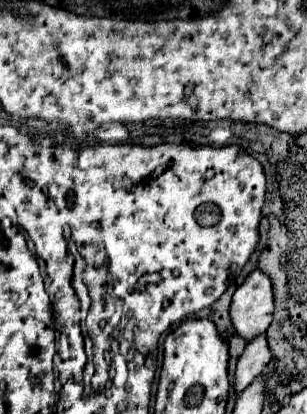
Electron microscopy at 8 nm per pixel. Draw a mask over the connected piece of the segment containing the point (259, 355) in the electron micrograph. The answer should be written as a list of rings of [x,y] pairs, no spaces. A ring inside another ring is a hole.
[[[258,335],[246,345],[246,351],[242,353],[238,367],[236,367],[236,391],[244,391],[256,375],[260,375],[266,365],[272,359],[272,351],[268,347],[266,335]]]

